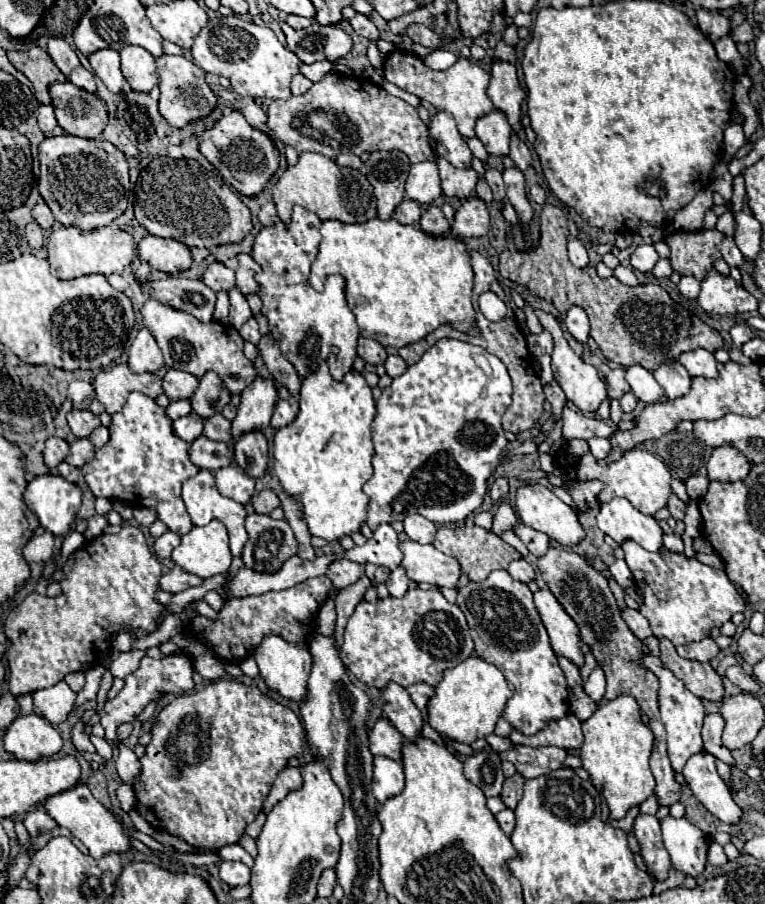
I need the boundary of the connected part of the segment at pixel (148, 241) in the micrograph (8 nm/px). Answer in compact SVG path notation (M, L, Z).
M151 234L137 244L137 252L141 260L147 260L151 264L151 268L169 274L185 272L193 264L191 250L183 242L165 240Z

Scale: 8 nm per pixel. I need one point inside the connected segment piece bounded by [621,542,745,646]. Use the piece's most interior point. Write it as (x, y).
(683, 599)

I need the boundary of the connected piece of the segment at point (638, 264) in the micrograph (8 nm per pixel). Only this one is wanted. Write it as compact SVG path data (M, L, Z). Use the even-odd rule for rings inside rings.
M641 244L631 254L631 266L639 272L649 272L659 260L659 254L655 252L653 244Z

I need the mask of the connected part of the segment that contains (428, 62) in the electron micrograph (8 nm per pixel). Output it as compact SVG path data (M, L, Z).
M437 48L437 50L429 52L429 54L423 58L423 64L425 64L427 68L431 68L431 70L441 72L441 70L447 70L449 66L453 66L453 64L455 64L455 60L457 60L457 56L455 56L453 52Z

